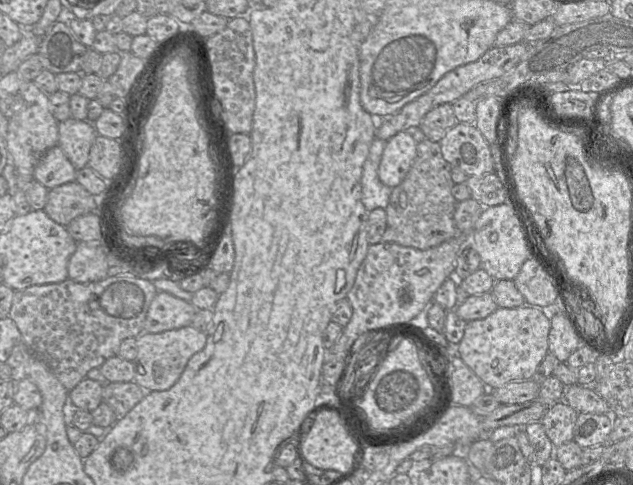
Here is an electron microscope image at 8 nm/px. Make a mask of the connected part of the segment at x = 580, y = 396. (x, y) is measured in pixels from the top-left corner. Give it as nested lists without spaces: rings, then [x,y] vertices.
[[[579,384],[564,385],[564,401],[578,413],[609,414],[610,408],[593,387],[584,387]]]

